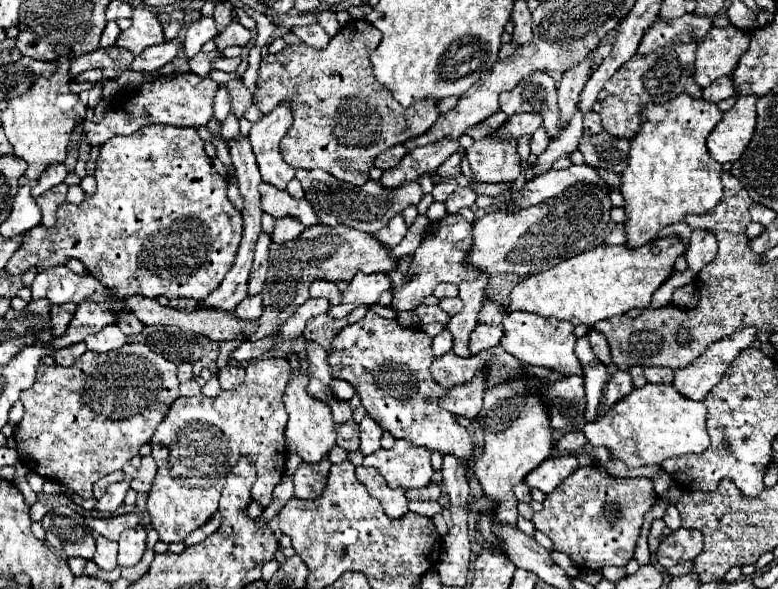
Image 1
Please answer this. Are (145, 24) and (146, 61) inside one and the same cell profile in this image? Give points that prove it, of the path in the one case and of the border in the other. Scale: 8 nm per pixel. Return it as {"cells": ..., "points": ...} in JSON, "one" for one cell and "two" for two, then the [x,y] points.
{"cells":"two","points":[[135,56],[138,56],[140,55],[140,53],[142,53],[142,51],[145,51],[146,47],[161,45],[162,43],[165,43],[165,41]]}

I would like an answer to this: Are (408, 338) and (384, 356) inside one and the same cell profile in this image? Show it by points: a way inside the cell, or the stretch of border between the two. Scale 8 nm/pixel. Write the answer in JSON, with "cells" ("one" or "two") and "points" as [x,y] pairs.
{"cells":"one","points":[[392,339]]}

